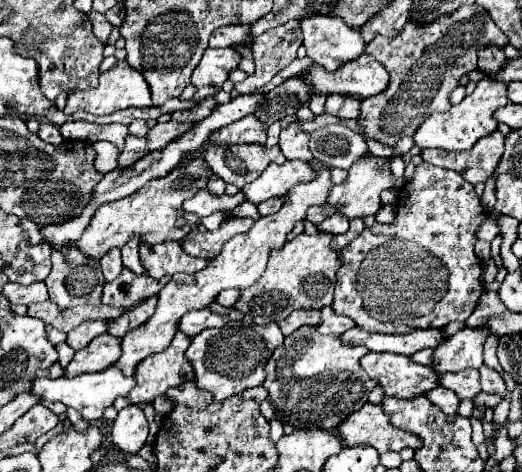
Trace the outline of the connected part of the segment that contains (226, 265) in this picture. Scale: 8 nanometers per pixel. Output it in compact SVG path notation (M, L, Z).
M323 168L313 182L297 184L295 188L291 188L287 192L287 196L285 196L285 206L279 212L275 212L271 216L259 218L249 232L237 234L231 240L227 240L223 252L215 260L211 260L209 266L203 272L197 272L197 274L175 274L171 278L171 282L159 292L155 314L143 326L127 332L125 338L121 340L123 354L121 354L119 362L117 362L117 366L123 370L123 374L125 376L133 376L137 364L143 358L147 358L151 354L157 354L157 352L163 352L171 344L173 336L177 334L179 320L183 318L183 314L187 314L189 310L209 308L215 302L215 298L217 298L217 294L221 290L227 290L227 288L241 290L241 288L253 286L261 278L261 274L265 272L265 266L267 266L267 260L269 260L269 252L275 250L275 248L281 248L287 242L285 236L293 230L295 222L305 218L305 212L307 212L309 206L327 202L327 194L329 194L331 186L333 184L329 180L329 170Z

